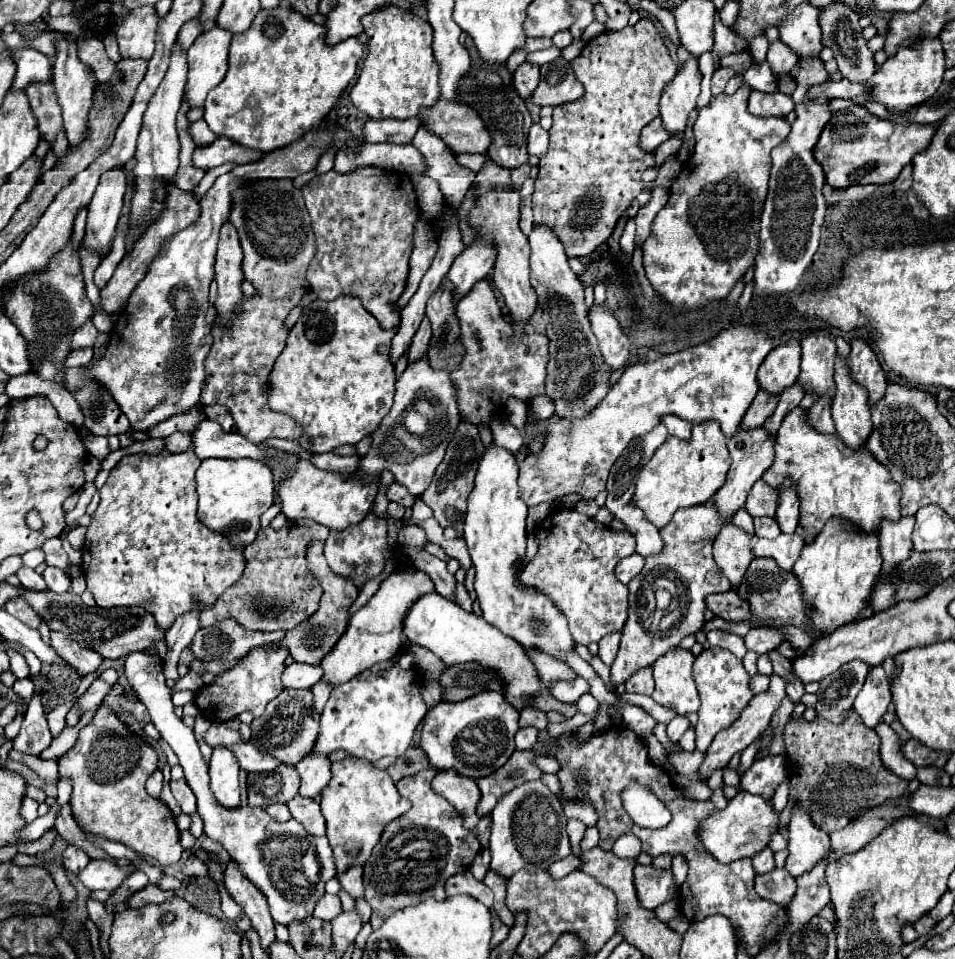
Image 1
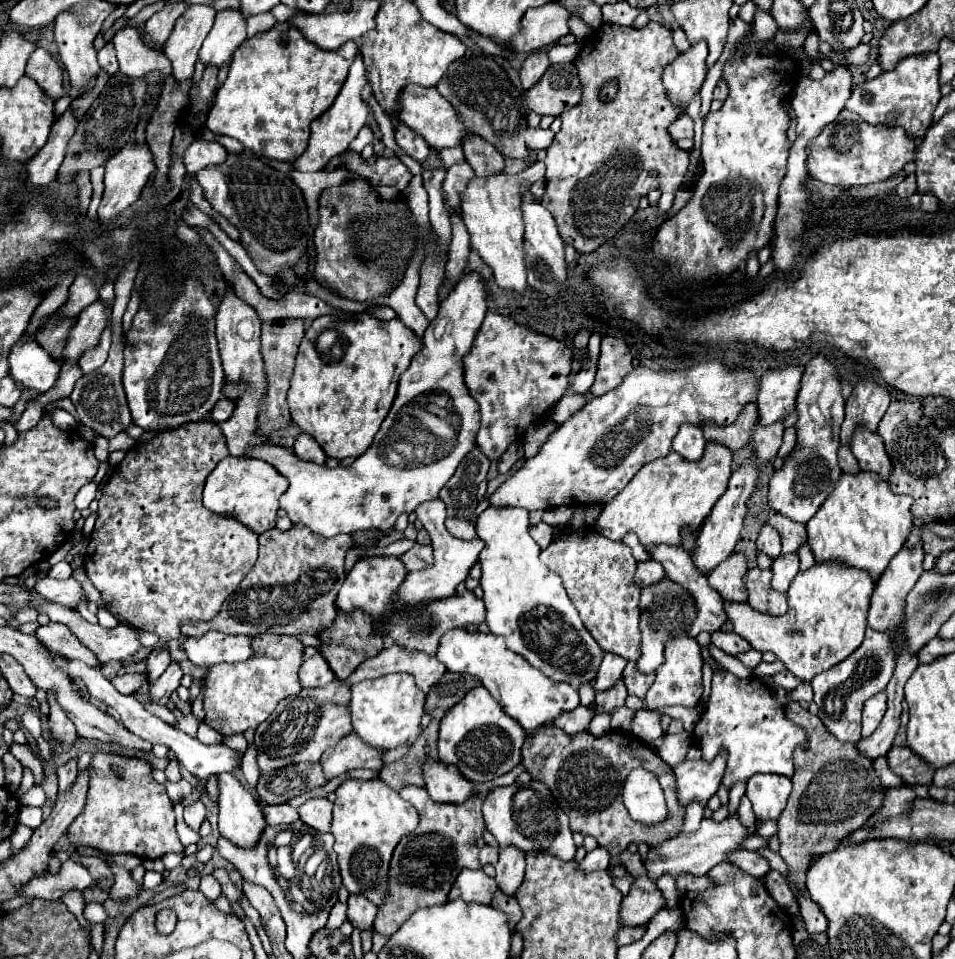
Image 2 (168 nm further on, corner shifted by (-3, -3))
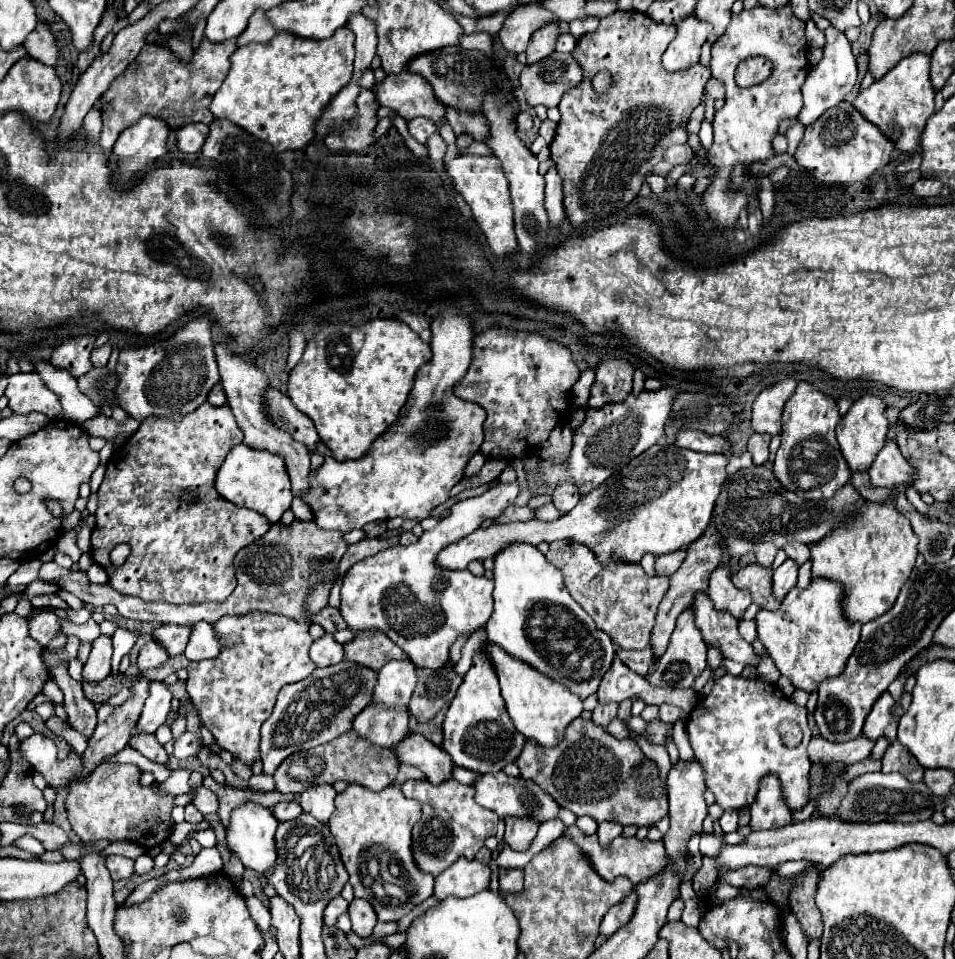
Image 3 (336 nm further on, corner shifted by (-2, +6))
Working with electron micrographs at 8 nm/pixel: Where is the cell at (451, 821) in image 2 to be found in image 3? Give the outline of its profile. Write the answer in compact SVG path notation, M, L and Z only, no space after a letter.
M455 778L437 786L427 780L407 780L401 790L407 798L415 798L423 806L423 816L413 828L413 856L423 872L439 876L459 856L473 860L483 848L485 838L497 834L499 816L475 802L473 786L465 786Z

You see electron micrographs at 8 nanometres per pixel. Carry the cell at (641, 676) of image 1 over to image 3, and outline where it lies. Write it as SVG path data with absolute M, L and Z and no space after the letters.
M617 650L619 660L629 666L639 676L649 676L649 670L653 668L653 650Z

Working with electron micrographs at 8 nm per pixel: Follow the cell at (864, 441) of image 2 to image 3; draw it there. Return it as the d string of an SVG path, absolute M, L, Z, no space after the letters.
M893 440L885 442L885 446L877 454L873 466L869 468L871 484L883 486L883 488L893 488L899 484L911 486L915 480L913 474L915 474L915 468L901 456L901 452Z

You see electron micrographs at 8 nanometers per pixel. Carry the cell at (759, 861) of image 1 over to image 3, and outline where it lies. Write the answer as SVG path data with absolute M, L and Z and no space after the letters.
M701 834L699 849L703 856L717 856L719 848L721 848L721 836Z

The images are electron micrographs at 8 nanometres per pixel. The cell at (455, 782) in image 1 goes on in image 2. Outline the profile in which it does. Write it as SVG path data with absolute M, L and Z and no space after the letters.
M430 761L424 771L424 781L430 797L438 803L464 803L474 795L474 783L462 777L458 767L440 761Z

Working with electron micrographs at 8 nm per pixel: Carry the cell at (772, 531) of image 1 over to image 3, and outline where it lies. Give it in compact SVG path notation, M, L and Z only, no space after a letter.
M761 542L755 546L755 556L757 556L757 564L761 564L763 568L771 568L775 554L777 554L777 546L773 542Z

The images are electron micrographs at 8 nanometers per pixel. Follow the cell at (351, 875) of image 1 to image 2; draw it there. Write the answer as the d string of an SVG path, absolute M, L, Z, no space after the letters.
M350 895L348 897L348 919L360 931L372 927L376 911L378 911L378 907L372 901L368 901L364 895Z

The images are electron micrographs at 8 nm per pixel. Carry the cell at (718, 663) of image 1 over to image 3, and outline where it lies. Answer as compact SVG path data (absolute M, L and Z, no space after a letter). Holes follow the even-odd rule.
M725 674L723 678L719 678L715 682L711 694L701 700L701 706L691 712L685 728L687 728L691 748L695 750L695 760L701 764L701 768L705 772L705 784L715 794L715 802L723 810L749 808L757 798L759 782L767 774L773 774L781 780L783 800L791 812L799 812L807 806L807 802L809 802L809 770L811 770L811 760L807 756L807 744L811 740L811 730L807 724L807 710L793 704L775 684L765 684L761 678L747 680L741 676ZM783 720L799 722L799 726L803 730L803 744L801 746L787 748L781 742L777 724Z

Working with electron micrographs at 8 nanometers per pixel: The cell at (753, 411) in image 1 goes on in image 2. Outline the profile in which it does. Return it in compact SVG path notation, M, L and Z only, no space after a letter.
M748 403L732 425L718 427L714 423L702 423L700 429L704 431L704 437L708 441L722 443L734 451L734 449L742 449L750 441L754 427L758 427L758 419L760 419L758 417L758 405Z

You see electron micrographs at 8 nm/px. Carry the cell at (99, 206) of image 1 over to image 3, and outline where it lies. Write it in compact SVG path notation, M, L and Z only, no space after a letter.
M141 116L133 126L125 128L113 146L113 154L121 158L123 178L149 170L149 164L167 152L167 138L167 122L153 116Z

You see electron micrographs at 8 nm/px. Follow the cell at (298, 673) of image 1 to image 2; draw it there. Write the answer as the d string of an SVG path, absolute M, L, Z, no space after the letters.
M316 653L312 659L302 663L302 667L298 671L298 679L304 689L312 689L312 687L326 687L336 677L334 677L332 669L326 665L324 657L320 653Z

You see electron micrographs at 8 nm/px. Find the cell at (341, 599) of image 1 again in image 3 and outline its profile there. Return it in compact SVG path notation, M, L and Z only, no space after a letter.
M359 632L355 634L355 640L343 648L347 660L369 666L371 670L377 670L391 660L409 660L409 656L383 632Z

